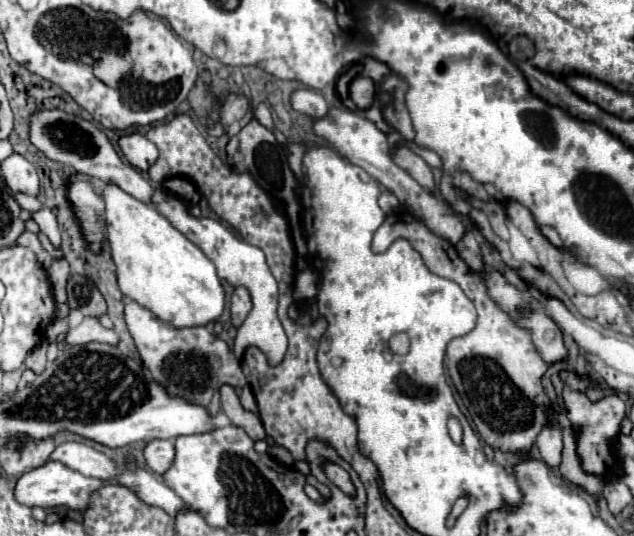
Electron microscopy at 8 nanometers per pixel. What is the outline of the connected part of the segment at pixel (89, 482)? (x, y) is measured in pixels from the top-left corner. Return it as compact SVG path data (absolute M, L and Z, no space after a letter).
M46 462L44 466L30 470L28 474L22 474L16 484L16 500L24 506L40 506L40 508L58 508L68 506L72 510L84 512L90 506L90 498L94 492L98 492L104 486L98 478L82 476L80 472L64 466L62 462Z

